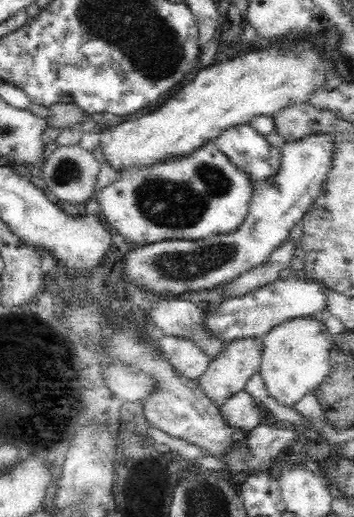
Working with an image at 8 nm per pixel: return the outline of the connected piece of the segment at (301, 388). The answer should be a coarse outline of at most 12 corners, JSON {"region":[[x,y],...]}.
{"region":[[314,317],[263,336],[259,374],[292,407],[328,377],[333,336]]}

